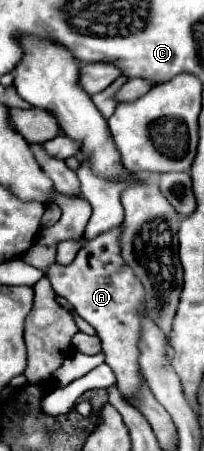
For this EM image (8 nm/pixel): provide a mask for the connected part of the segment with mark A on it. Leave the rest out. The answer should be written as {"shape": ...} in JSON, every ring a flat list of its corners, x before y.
{"shape":[[120,228,100,234,90,240,90,246,84,246,84,256,76,256,70,264,70,272,62,272,60,264,50,264,44,274,48,276,52,290,58,296,64,296,76,312,96,330,102,352,106,356,106,364,116,374,118,388,126,400,140,386,140,366,138,366,138,336,140,336,140,316,144,312,144,288,134,272,126,266,120,256]]}

